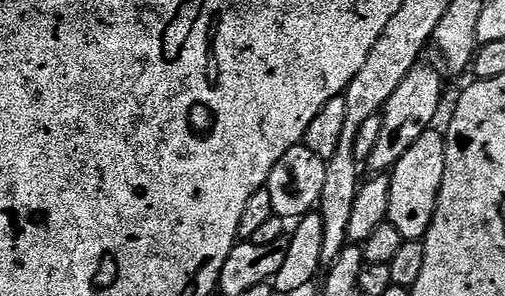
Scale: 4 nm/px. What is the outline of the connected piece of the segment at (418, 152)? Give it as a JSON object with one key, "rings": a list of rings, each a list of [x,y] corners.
{"rings":[[[440,131],[425,132],[414,142],[411,150],[399,158],[399,162],[388,173],[391,186],[391,202],[387,223],[395,226],[405,240],[424,241],[427,230],[439,202],[439,190],[443,186],[443,170],[447,166],[445,138]]]}

